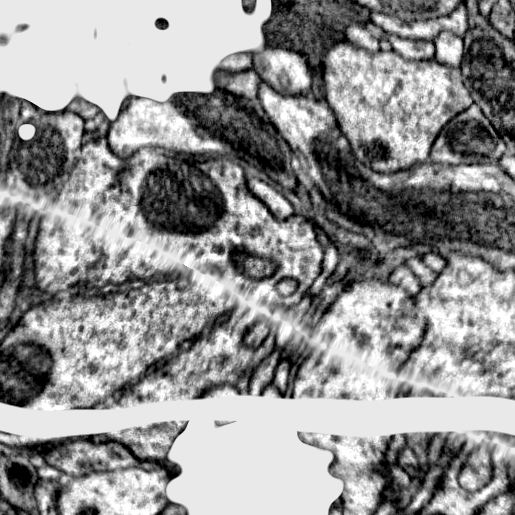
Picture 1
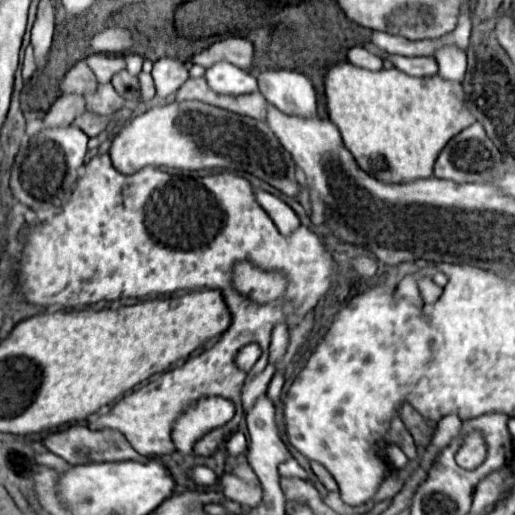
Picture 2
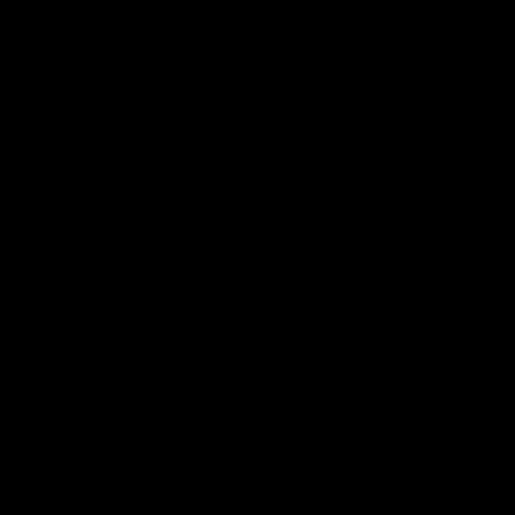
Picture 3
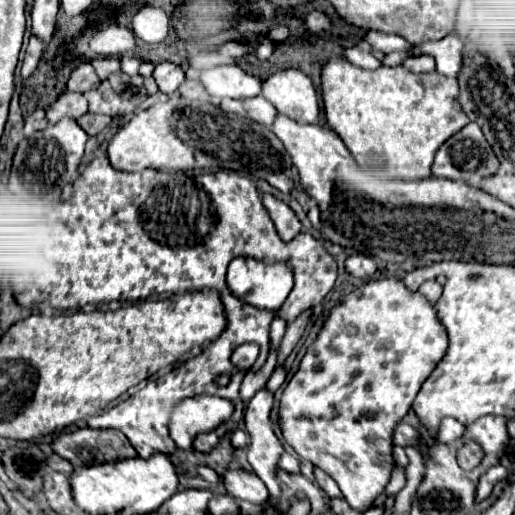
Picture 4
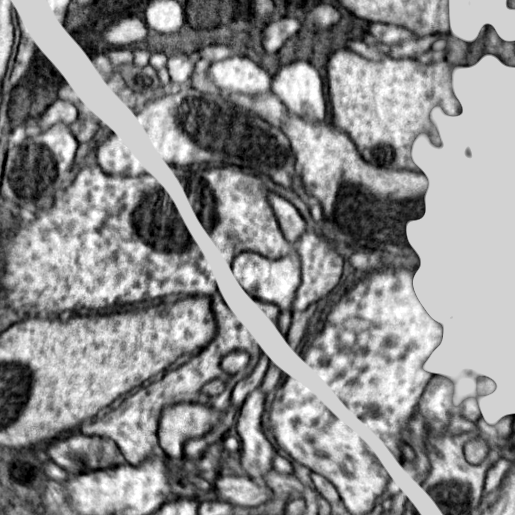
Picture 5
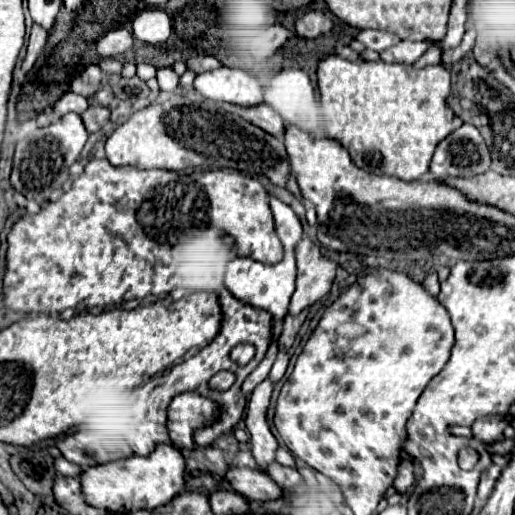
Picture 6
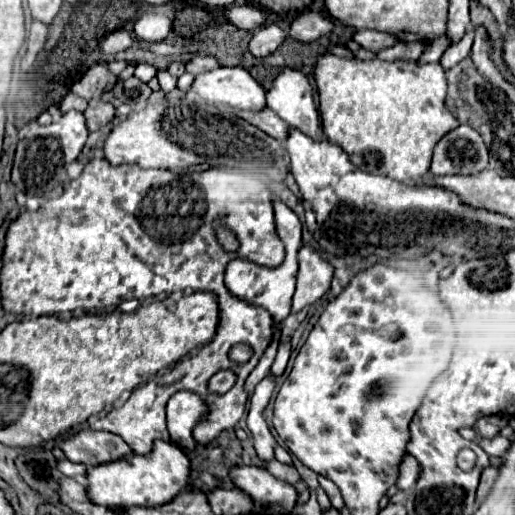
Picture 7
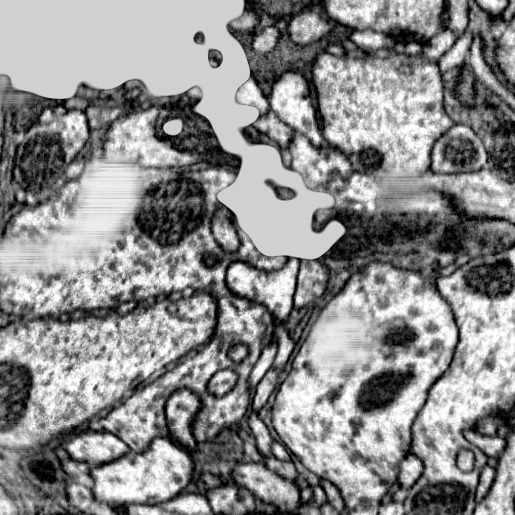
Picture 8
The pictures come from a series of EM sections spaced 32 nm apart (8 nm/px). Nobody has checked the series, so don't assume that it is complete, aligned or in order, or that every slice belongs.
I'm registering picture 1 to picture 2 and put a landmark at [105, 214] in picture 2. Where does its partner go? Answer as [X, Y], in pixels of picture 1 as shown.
[101, 197]

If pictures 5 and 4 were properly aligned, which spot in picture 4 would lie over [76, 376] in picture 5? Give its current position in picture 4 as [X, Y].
[81, 372]

